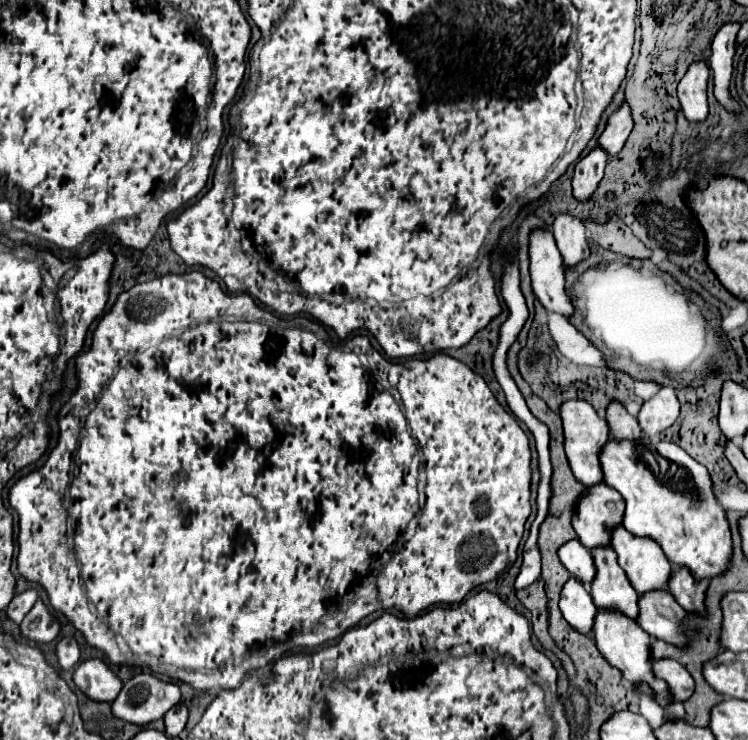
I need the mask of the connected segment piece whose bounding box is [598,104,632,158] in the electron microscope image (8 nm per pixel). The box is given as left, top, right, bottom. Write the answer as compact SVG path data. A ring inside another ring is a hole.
M622 104L620 110L610 116L604 134L598 138L598 146L608 154L608 158L614 158L622 150L630 130L632 130L630 106Z

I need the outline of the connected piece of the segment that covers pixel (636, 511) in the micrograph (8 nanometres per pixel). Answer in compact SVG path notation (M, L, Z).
M648 438L638 442L608 442L600 456L604 468L604 482L618 490L626 502L626 516L624 528L630 530L634 536L650 538L660 544L666 558L676 568L688 568L696 582L712 580L724 574L732 562L732 532L730 522L726 518L726 510L718 504L716 494L712 492L712 480L708 470L698 464L688 452L684 452L678 444L660 442L654 446Z

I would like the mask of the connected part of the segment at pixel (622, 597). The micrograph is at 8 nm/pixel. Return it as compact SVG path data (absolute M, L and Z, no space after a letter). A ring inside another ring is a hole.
M596 548L592 550L592 556L596 560L596 580L590 588L594 604L600 610L618 612L636 620L640 614L640 596L632 588L626 572L618 566L614 548Z

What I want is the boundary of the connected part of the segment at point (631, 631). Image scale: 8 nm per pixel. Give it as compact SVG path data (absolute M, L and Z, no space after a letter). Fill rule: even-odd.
M598 612L596 616L596 624L594 624L594 636L596 636L596 646L600 650L600 654L606 658L606 662L614 668L618 668L622 672L622 680L636 690L640 684L648 684L648 688L652 690L652 700L664 708L664 722L676 722L678 718L674 714L670 714L670 706L674 704L672 692L668 688L668 684L660 678L654 676L652 672L652 654L650 654L650 636L638 626L632 624L632 620L624 620L624 616L604 616L604 612Z

